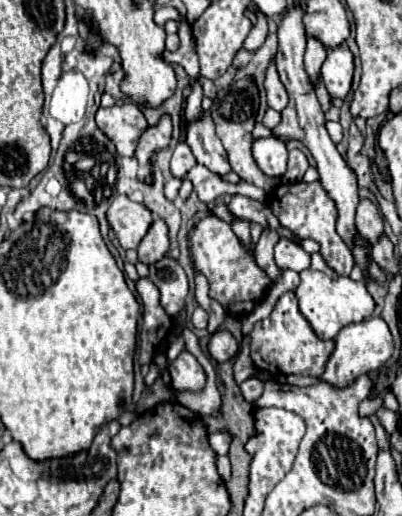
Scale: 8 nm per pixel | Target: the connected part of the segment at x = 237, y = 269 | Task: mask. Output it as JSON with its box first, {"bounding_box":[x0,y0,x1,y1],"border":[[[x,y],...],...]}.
{"bounding_box":[190,215,270,317],"border":[[[212,215],[196,225],[190,241],[192,241],[190,255],[194,261],[194,269],[206,275],[210,283],[210,297],[216,299],[226,311],[230,311],[228,315],[232,317],[248,315],[246,311],[252,311],[264,299],[266,289],[270,287],[270,279],[266,277],[266,273],[262,273],[262,269],[258,269],[248,251],[240,245],[232,227],[226,221]]]}

